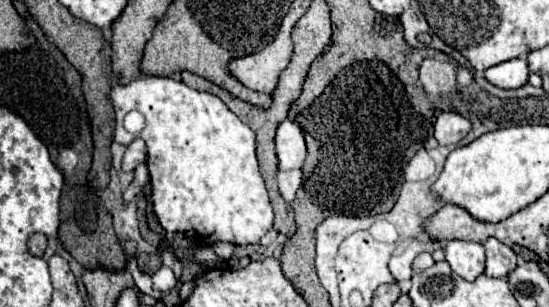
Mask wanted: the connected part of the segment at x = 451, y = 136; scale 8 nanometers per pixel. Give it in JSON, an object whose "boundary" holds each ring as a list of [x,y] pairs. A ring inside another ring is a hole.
{"boundary":[[[444,112],[434,124],[434,138],[440,144],[458,144],[470,132],[470,122],[454,112]]]}

